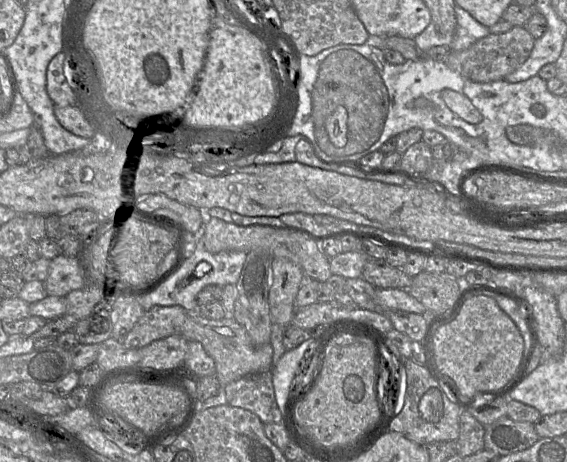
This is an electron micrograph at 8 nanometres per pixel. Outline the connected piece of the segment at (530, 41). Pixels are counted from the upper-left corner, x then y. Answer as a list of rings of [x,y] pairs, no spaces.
[[[513,26],[505,33],[490,33],[467,49],[450,51],[444,62],[451,70],[473,82],[489,83],[504,80],[529,58],[535,40],[524,26]]]

